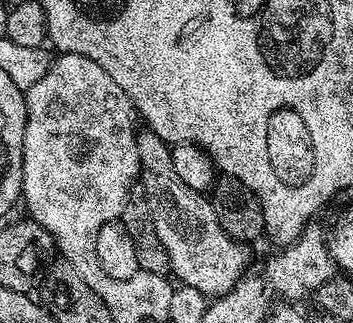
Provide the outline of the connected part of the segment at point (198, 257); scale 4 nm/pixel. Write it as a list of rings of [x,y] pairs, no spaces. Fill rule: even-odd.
[[[149,130],[139,131],[138,153],[140,154],[140,192],[146,197],[148,210],[152,214],[152,226],[156,226],[156,234],[160,234],[160,242],[164,250],[168,250],[170,259],[170,272],[178,275],[181,283],[200,290],[207,298],[217,298],[230,292],[236,286],[238,280],[247,275],[250,264],[250,252],[241,240],[233,240],[232,237],[220,226],[216,218],[211,197],[201,191],[186,186],[180,180],[179,175],[173,170],[171,145]]]

